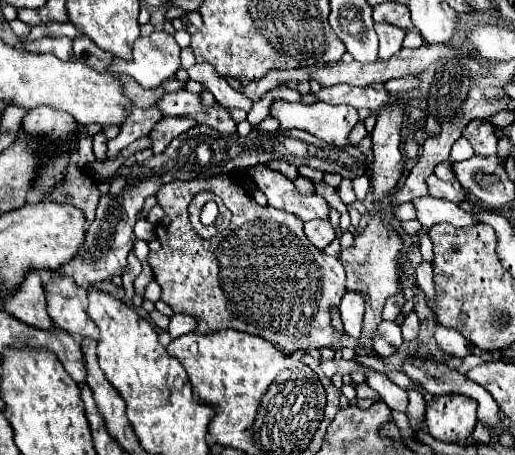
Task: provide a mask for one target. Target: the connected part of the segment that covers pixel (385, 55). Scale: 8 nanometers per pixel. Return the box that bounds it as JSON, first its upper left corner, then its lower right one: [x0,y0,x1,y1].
[375,24,405,60]

